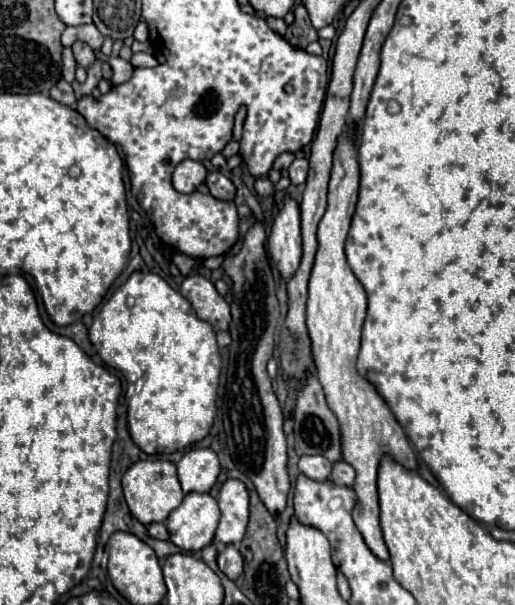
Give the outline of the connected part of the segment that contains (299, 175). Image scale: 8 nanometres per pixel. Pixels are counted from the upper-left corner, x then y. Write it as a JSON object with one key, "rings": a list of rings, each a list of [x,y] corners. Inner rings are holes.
{"rings":[[[295,158],[293,164],[289,166],[289,178],[293,184],[303,184],[307,178],[307,170],[309,170],[309,162],[305,158]]]}

